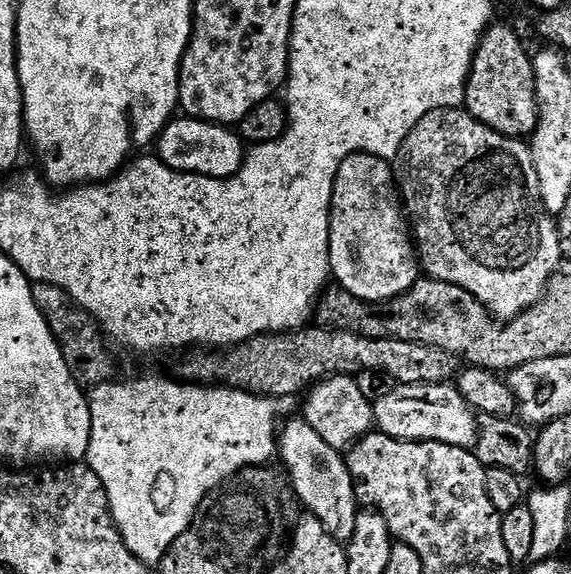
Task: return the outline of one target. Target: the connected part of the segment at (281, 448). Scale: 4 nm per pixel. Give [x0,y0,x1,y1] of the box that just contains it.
[278,417,358,544]

